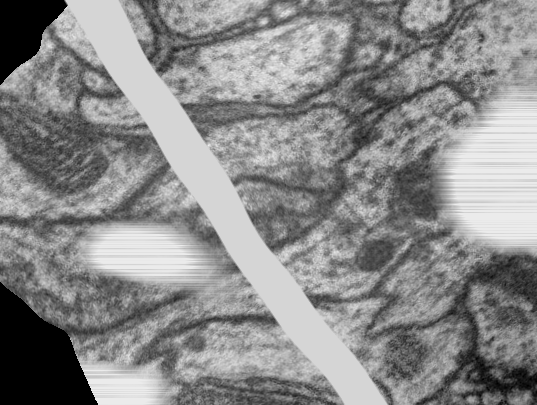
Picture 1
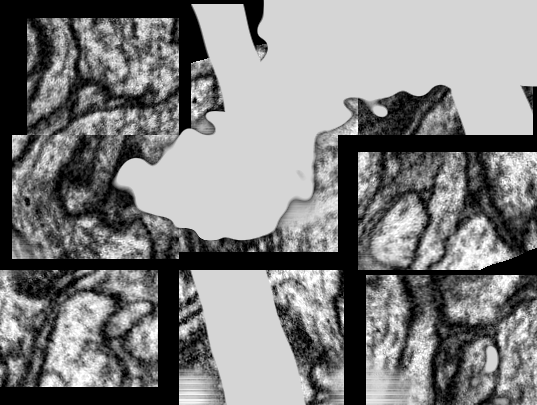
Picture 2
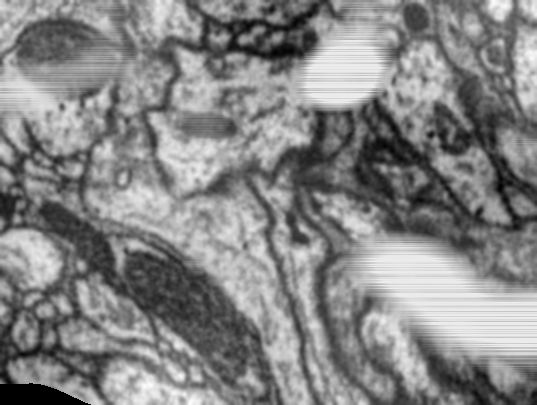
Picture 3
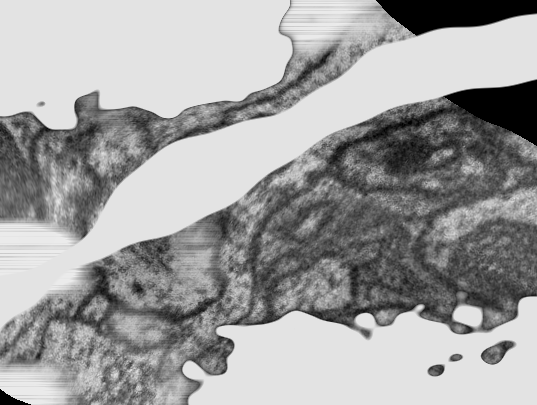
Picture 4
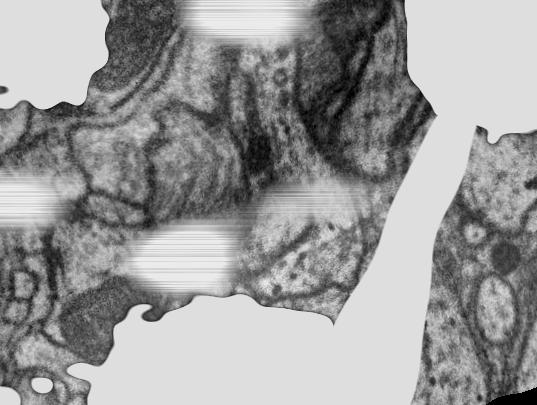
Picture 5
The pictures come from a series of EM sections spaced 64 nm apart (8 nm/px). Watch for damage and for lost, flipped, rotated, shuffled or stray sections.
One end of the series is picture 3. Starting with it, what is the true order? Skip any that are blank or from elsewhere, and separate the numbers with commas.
3, 4, 5, 1, 2

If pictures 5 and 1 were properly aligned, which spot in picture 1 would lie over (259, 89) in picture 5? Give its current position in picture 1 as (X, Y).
(308, 277)

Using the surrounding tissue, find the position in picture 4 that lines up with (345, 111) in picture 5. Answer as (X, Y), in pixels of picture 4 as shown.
(287, 270)

